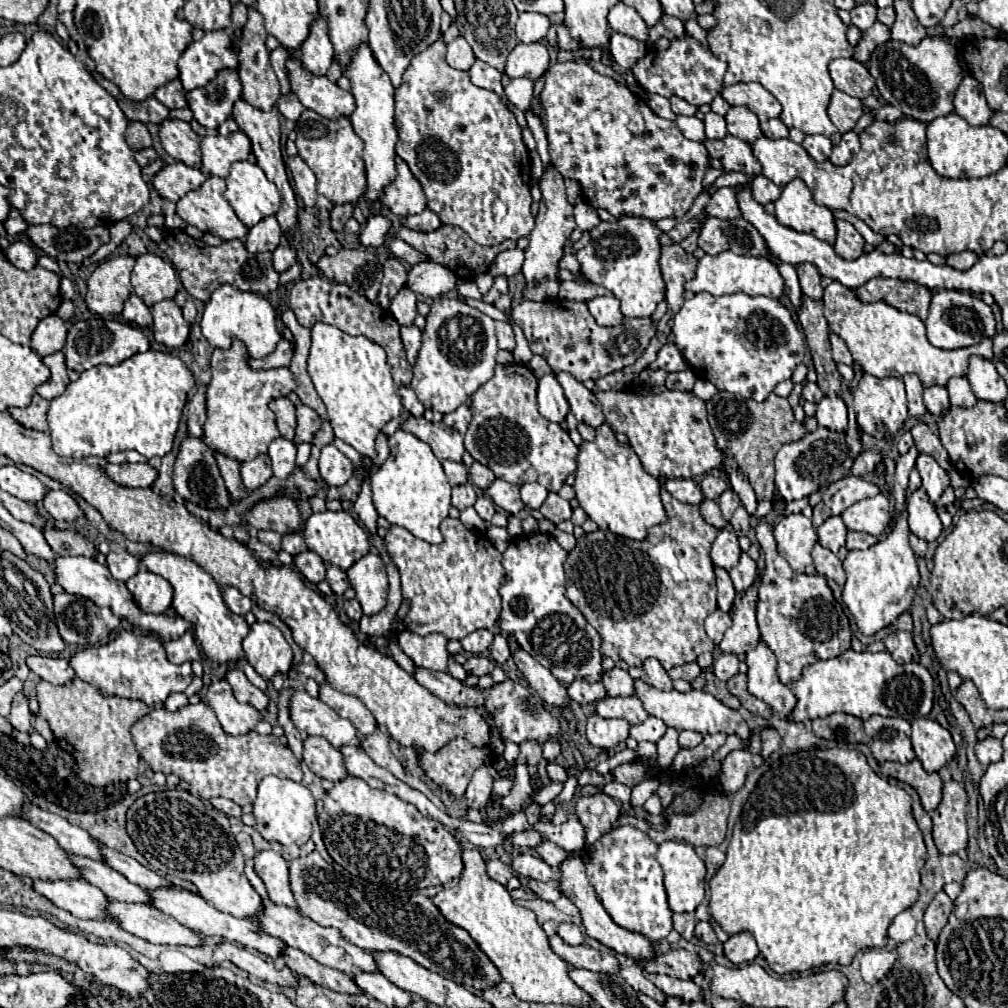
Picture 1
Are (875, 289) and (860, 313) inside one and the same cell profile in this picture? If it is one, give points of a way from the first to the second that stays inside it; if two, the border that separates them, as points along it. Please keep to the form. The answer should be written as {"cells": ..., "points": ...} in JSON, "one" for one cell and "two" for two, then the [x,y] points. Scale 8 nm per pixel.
{"cells":"two","points":[[853,289],[860,302],[864,304],[882,301],[893,306],[896,310],[900,310],[900,312],[913,314],[924,321]]}

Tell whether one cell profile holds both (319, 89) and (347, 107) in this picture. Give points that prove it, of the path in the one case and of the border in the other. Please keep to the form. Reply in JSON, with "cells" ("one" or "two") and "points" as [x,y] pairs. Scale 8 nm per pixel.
{"cells":"one","points":[[333,102]]}

